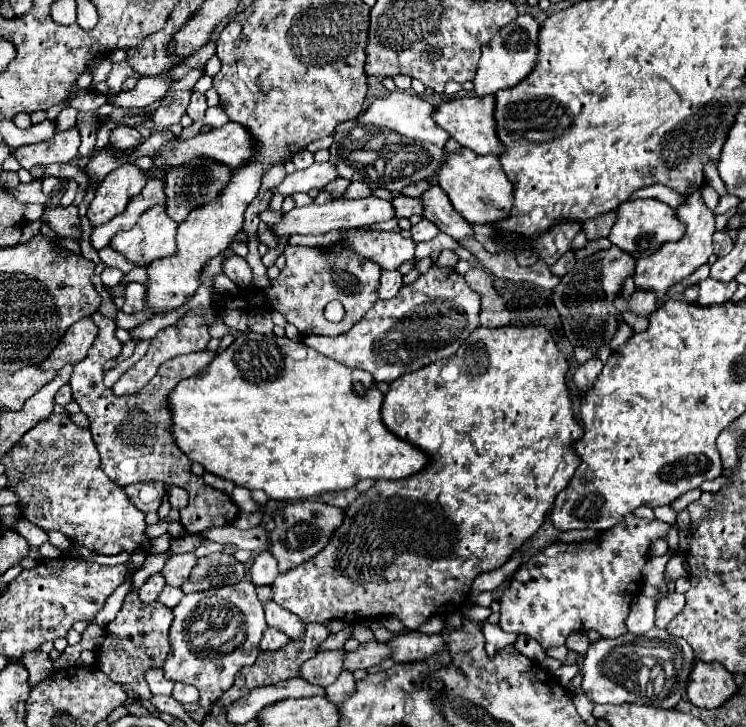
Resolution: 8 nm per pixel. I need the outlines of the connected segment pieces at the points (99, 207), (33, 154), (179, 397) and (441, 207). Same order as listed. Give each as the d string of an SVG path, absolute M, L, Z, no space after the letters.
M122 163L118 169L110 171L106 179L98 185L96 197L92 199L86 217L92 225L102 225L110 221L114 215L126 209L128 201L138 195L146 185L146 171L136 167L134 163Z
M72 127L68 131L56 131L56 135L44 143L18 147L14 151L14 157L24 169L30 169L34 165L70 163L78 155L78 147L80 147L80 131Z
M248 331L240 337L236 337L236 341L228 349L220 351L204 371L196 373L188 379L182 379L176 385L176 389L170 395L170 409L172 409L172 421L174 421L172 423L172 435L176 437L178 447L182 449L182 453L190 461L200 463L208 473L214 473L222 479L234 481L238 487L262 489L262 491L266 491L266 495L270 499L276 499L276 501L312 499L312 497L318 497L318 495L330 493L330 491L348 491L360 479L404 479L404 477L414 475L416 471L422 471L428 465L428 455L424 455L424 451L420 451L420 447L416 447L404 439L400 441L392 431L388 431L384 427L382 415L380 415L382 397L384 395L376 387L376 381L366 371L344 367L344 365L336 363L334 359L320 355L318 351L304 345L302 341L292 341L288 337L276 337L274 333L272 335L260 335L260 333Z
M432 185L422 195L422 203L424 203L424 217L436 223L440 231L450 235L452 239L462 241L474 235L472 225L452 207L452 203L448 203L448 195L444 195L444 189L440 185Z

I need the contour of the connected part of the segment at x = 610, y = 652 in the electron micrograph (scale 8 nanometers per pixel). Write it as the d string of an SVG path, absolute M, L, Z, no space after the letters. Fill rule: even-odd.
M652 627L644 635L626 633L616 639L600 639L586 651L582 665L582 689L594 703L636 703L674 709L686 695L688 673L692 671L694 661L694 651L684 639L658 627ZM668 677L672 677L672 685L666 685Z

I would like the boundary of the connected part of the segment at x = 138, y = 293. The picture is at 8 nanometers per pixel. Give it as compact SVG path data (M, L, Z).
M130 283L126 293L124 293L124 307L122 311L128 313L128 315L134 315L134 313L140 313L144 311L148 305L146 305L146 285L142 283Z

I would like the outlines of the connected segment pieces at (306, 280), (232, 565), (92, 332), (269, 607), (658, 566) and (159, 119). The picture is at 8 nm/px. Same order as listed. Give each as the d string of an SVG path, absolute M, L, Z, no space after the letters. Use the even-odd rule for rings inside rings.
M286 247L284 251L286 267L280 271L280 277L272 281L272 287L258 295L256 303L264 303L264 299L274 299L274 309L286 315L288 323L292 323L302 335L328 335L336 337L348 331L354 323L358 323L376 303L378 285L380 285L380 265L372 261L364 261L360 255L344 251L328 253L316 247ZM338 299L344 303L346 315L340 323L330 323L324 319L324 307L328 301Z
M212 553L208 557L198 559L196 567L192 569L190 579L182 585L182 591L192 593L192 591L204 591L212 587L232 585L244 579L244 575L246 575L244 565L238 563L232 555Z
M92 317L80 319L80 323L68 327L64 339L60 341L60 347L56 347L56 351L52 351L52 355L44 363L40 363L40 367L58 371L66 363L78 363L86 357L88 347L94 343L96 335L98 327L96 323L92 323Z
M264 601L262 607L264 607L264 613L266 613L266 623L268 623L270 627L276 627L276 629L284 631L284 633L286 633L288 637L292 637L292 639L296 639L296 637L302 635L304 623L302 623L294 613L286 611L284 607L280 607L280 605L274 603L274 601Z
M670 551L666 553L666 555L662 555L662 557L652 557L652 559L648 559L648 563L644 565L644 579L646 579L646 583L650 583L650 585L656 585L662 593L666 593L666 585L664 585L664 581L662 581L662 577L664 577L664 567L666 567L666 563L670 561Z
M172 91L162 101L160 107L152 113L152 119L156 123L156 131L162 131L168 125L180 123L180 117L184 115L186 107L190 103L190 91Z

